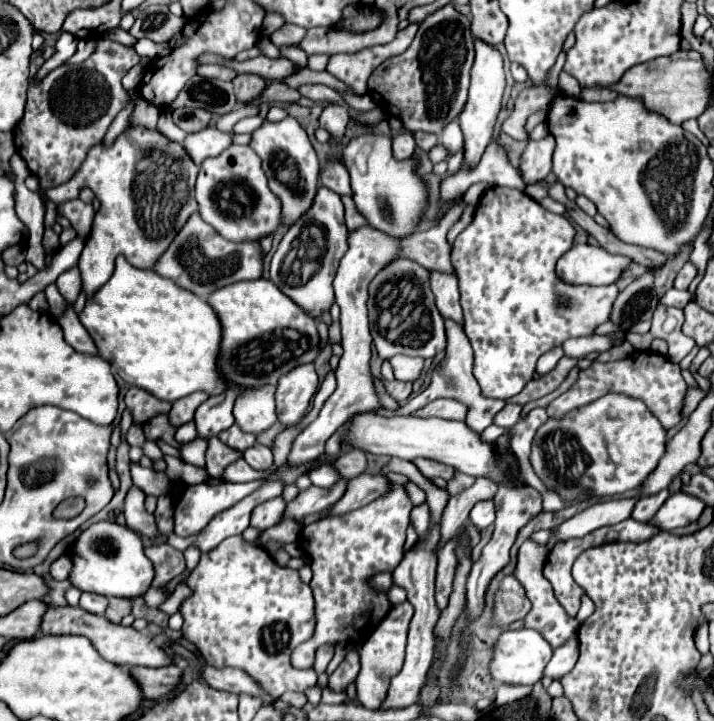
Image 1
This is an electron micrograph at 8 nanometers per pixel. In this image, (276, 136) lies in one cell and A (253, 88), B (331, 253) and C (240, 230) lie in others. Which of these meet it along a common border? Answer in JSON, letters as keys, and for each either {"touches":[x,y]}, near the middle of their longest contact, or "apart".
{"A":"apart","B":{"touches":[308,208]},"C":{"touches":[267,181]}}

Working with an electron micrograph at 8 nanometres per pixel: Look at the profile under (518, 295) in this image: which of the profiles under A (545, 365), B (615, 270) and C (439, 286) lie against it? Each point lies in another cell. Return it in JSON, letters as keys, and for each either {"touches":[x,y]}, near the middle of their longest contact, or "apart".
{"A":{"touches":[544,353]},"B":{"touches":[574,284]},"C":{"touches":[459,300]}}

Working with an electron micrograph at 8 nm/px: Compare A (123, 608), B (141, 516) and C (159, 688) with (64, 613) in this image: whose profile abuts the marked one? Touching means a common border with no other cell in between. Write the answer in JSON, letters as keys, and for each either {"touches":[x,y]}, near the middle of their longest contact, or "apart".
{"A":{"touches":[110,620]},"B":"apart","C":{"touches":[148,666]}}

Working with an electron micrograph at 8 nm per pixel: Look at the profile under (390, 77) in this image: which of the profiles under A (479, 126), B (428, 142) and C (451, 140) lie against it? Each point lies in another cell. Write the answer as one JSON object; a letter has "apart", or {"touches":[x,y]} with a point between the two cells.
{"A":{"touches":[469,76]},"B":{"touches":[425,131]},"C":{"touches":[448,123]}}

